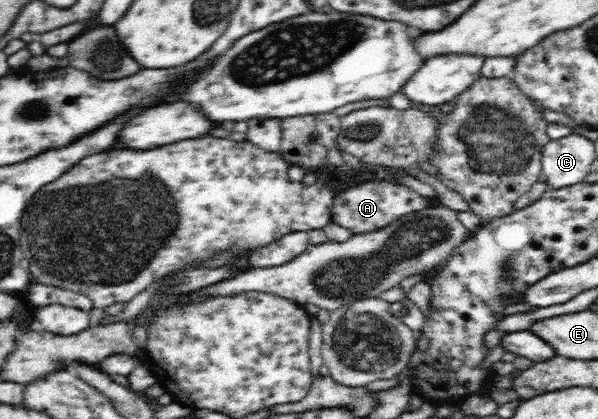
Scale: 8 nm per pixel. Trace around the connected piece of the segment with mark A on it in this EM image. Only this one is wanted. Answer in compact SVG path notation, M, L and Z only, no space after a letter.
M371 180L355 187L348 187L335 196L331 208L331 222L339 224L353 234L361 235L387 227L394 223L395 219L411 215L413 212L427 210L437 204L438 201L434 198L423 197L396 181Z

